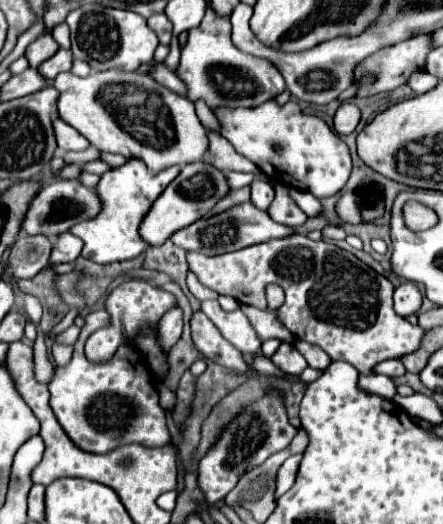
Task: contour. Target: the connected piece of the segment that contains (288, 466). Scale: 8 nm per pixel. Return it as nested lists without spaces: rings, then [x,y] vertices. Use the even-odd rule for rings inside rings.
[[[292,455],[292,457],[278,469],[278,475],[276,475],[276,491],[274,491],[274,497],[276,497],[276,499],[278,499],[280,495],[284,495],[284,493],[294,485],[294,477],[296,477],[300,459],[302,459],[302,455]]]

